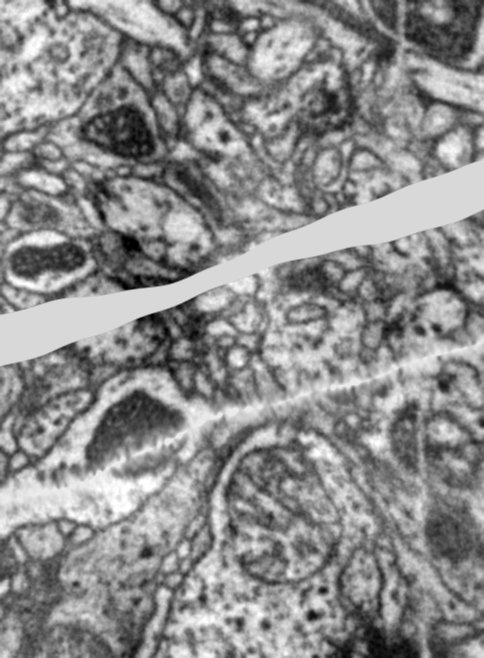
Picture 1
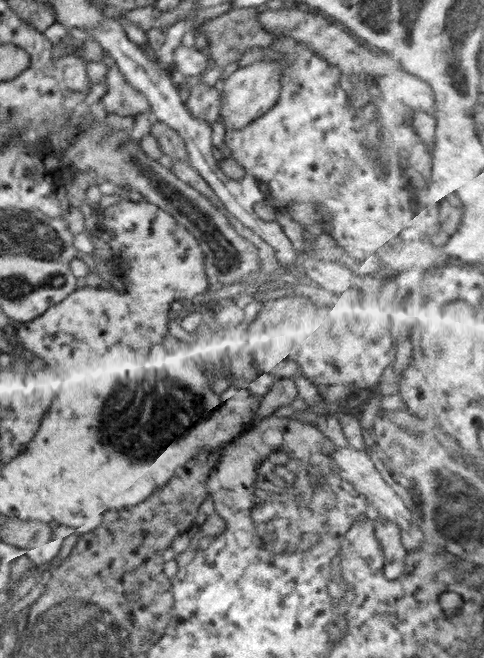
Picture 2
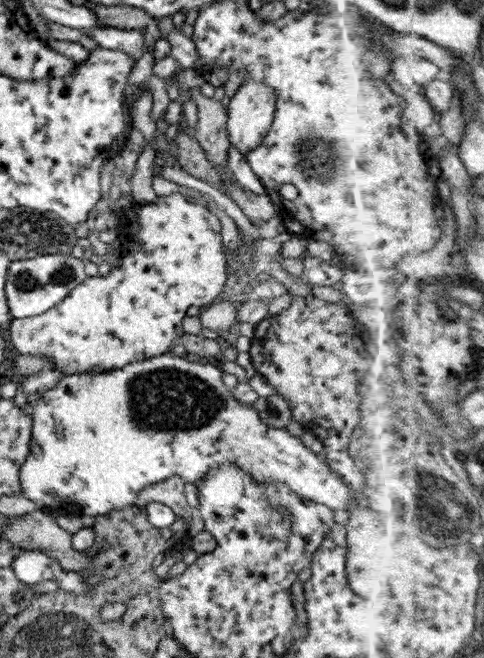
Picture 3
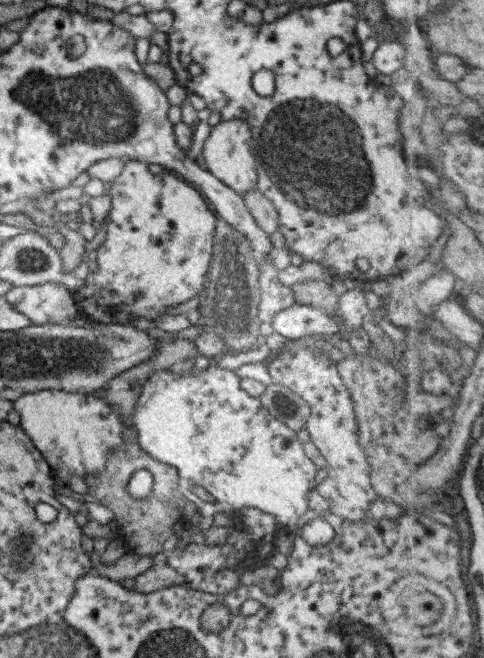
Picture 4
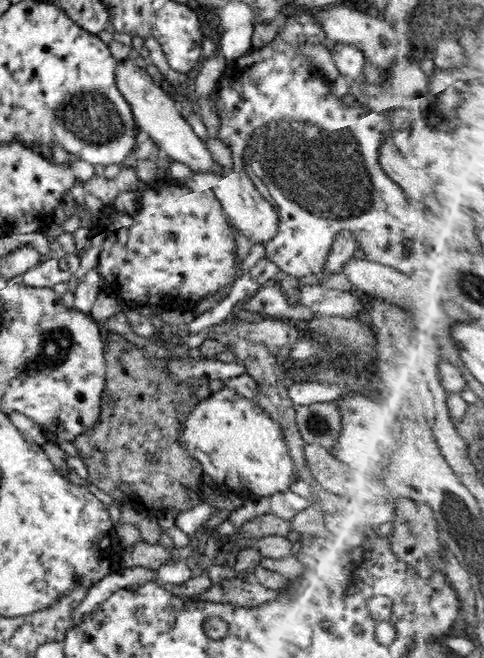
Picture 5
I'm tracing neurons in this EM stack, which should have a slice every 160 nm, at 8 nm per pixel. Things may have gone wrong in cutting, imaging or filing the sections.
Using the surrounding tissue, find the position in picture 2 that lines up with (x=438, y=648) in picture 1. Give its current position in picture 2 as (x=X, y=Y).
(x=442, y=618)

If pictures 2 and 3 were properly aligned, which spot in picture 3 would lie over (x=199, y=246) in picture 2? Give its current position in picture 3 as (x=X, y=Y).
(x=216, y=242)

